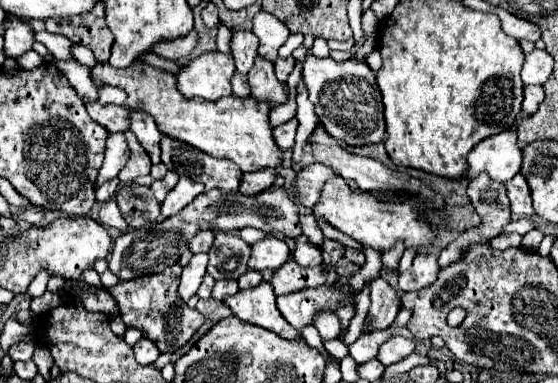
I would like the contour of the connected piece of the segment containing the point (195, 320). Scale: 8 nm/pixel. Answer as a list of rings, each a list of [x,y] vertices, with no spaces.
[[[171,265],[163,273],[123,281],[107,289],[111,297],[117,301],[125,325],[139,329],[143,337],[151,339],[161,353],[175,353],[177,349],[181,349],[205,321],[205,317],[199,315],[179,315],[179,297],[177,297],[179,277],[181,277],[181,267]]]

